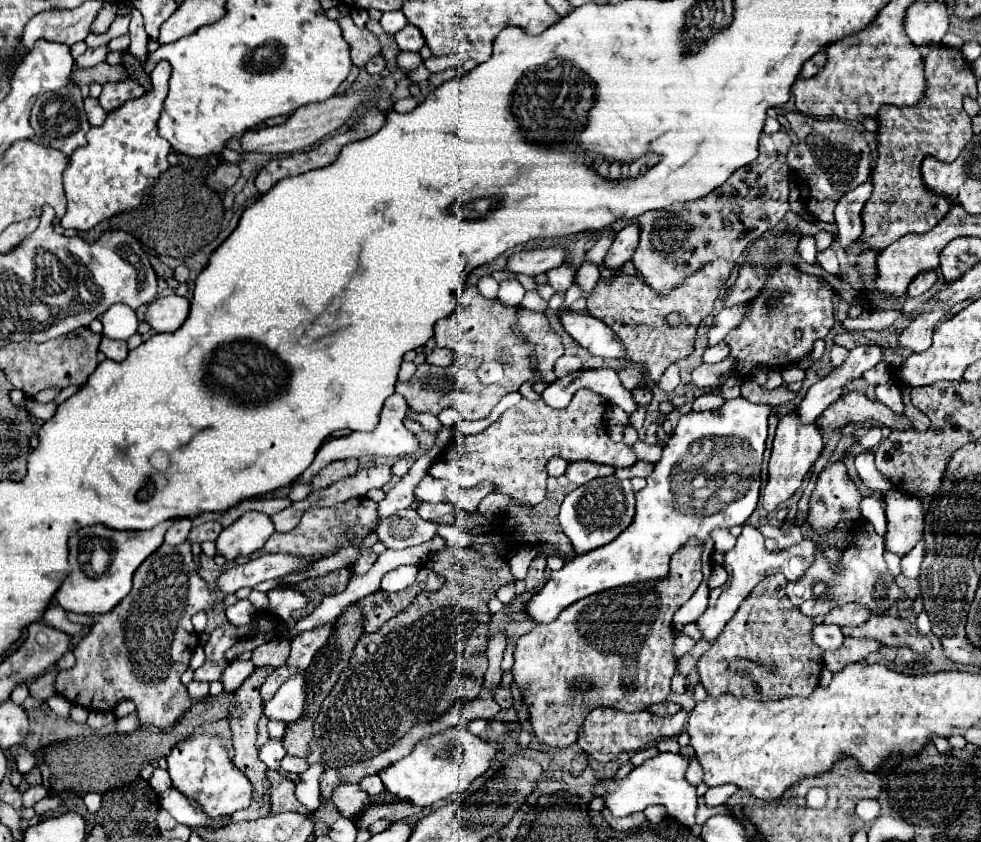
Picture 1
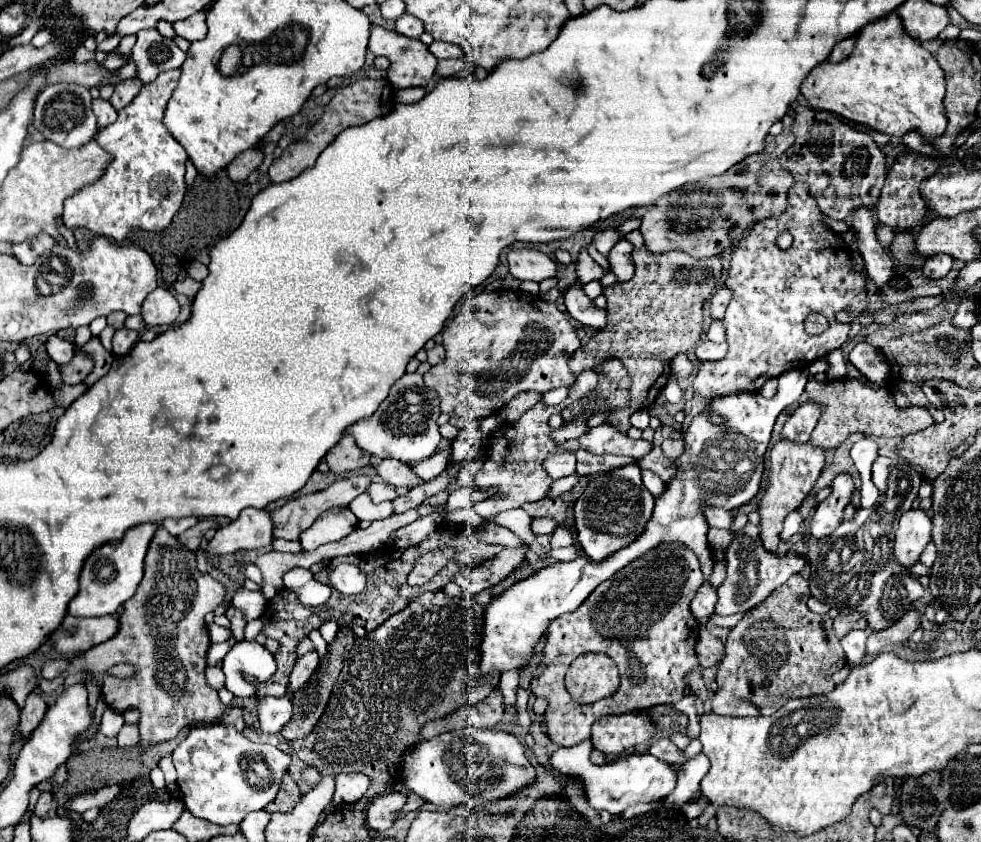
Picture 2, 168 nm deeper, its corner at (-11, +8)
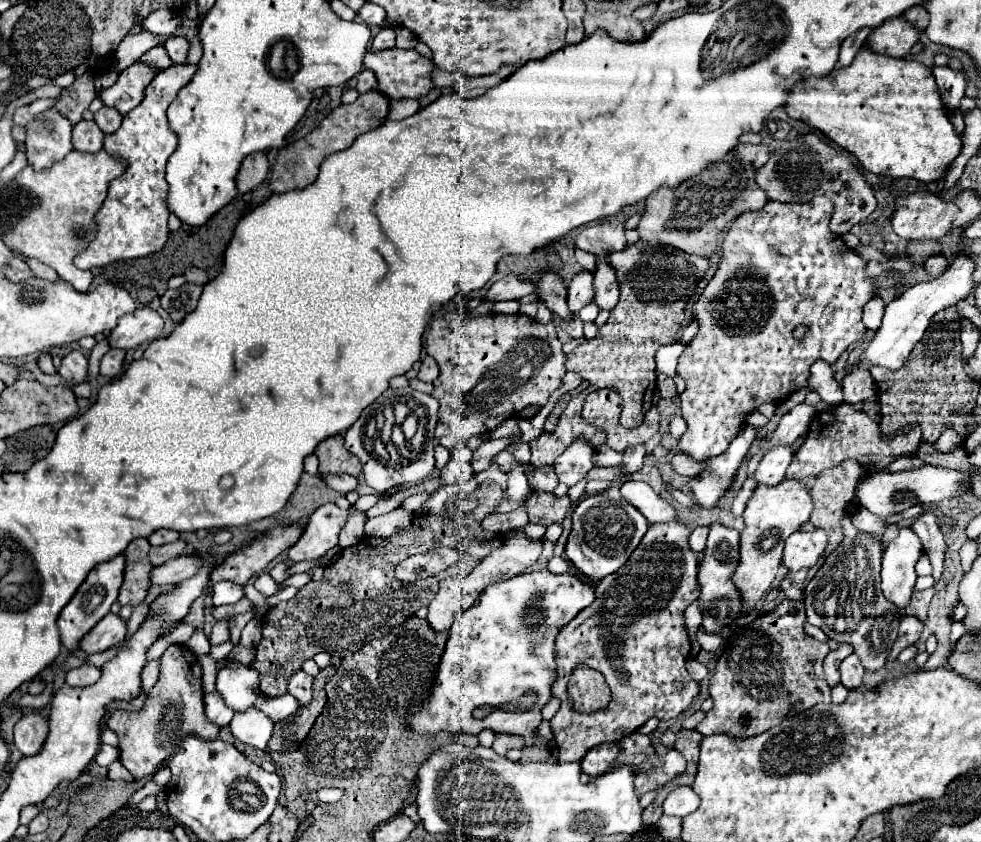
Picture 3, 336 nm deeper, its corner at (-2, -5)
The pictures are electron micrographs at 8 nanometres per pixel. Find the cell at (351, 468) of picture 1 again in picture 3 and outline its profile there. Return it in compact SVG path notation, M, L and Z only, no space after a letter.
M341 434L325 438L321 444L317 444L315 456L319 458L321 472L333 472L333 474L345 472L351 476L359 476L361 472L361 462L357 460L357 456L347 452Z

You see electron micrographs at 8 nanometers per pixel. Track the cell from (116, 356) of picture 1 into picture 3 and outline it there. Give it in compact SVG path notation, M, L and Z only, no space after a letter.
M111 348L103 358L101 358L101 376L105 378L117 378L123 374L123 364L125 364L125 350Z

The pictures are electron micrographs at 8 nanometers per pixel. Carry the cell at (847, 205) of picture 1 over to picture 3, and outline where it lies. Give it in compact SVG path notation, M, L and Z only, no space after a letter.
M873 298L869 300L869 304L865 304L863 308L863 324L869 330L877 330L881 326L881 318L883 318L883 300L881 298Z

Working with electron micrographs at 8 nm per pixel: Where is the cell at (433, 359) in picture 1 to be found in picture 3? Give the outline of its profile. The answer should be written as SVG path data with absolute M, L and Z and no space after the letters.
M425 356L417 378L423 380L423 382L433 382L437 376L439 376L439 366L437 366L437 362L435 362L431 356Z

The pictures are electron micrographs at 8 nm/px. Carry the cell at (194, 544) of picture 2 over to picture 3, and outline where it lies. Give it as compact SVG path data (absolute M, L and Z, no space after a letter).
M177 540L177 542L171 542L171 544L163 544L163 546L157 546L157 548L151 548L149 550L149 562L153 566L159 566L171 558L177 558L185 552L185 542L183 540Z

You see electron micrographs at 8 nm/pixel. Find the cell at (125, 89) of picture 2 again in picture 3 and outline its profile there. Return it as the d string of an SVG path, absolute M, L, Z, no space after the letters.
M101 108L99 112L95 112L95 124L105 132L111 134L121 126L121 116L117 116L117 112L113 112L113 108Z

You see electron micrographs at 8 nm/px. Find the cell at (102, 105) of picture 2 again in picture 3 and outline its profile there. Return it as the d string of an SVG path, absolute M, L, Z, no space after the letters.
M81 120L73 126L73 150L79 152L99 152L103 148L105 134L97 128L95 122Z

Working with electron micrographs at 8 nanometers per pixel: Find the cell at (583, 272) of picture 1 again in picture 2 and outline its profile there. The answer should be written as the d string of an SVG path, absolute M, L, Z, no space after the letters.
M606 229L604 233L600 233L600 235L594 237L594 247L596 247L602 255L608 255L610 249L616 245L618 239L620 239L620 235L618 235L614 229Z

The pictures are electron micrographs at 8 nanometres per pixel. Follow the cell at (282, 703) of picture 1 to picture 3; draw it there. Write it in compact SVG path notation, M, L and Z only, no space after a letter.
M249 708L245 712L235 712L231 724L231 734L259 750L267 750L267 742L273 732L273 720L269 720L261 710Z

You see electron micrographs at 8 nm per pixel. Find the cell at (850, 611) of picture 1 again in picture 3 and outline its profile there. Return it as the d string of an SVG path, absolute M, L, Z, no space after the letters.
M841 644L839 650L835 652L829 652L827 658L825 658L825 680L831 688L835 688L841 680L839 680L839 664L849 656L853 654L853 648L849 648L849 644Z

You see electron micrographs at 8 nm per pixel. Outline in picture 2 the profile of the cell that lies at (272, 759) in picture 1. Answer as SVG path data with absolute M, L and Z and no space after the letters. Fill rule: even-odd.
M226 723L194 727L174 749L172 759L178 771L176 783L182 791L186 809L216 825L242 823L250 811L264 809L276 797L282 783L282 773L290 765L290 753L284 753L274 745L252 743ZM256 761L262 761L268 769L268 779L264 779L264 785L250 781L250 763Z

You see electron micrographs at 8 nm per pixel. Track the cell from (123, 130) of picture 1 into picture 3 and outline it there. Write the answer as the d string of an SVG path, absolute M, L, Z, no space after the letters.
M197 64L171 66L165 72L159 72L151 84L145 88L143 102L123 118L121 128L115 134L105 136L105 150L121 156L129 162L125 174L109 182L107 198L97 212L97 236L91 240L89 248L77 256L77 264L83 270L109 266L115 262L127 262L133 258L141 258L153 252L159 252L169 238L165 212L165 164L167 158L177 148L177 134L169 128L167 108L179 94L179 90L191 82L197 72Z

